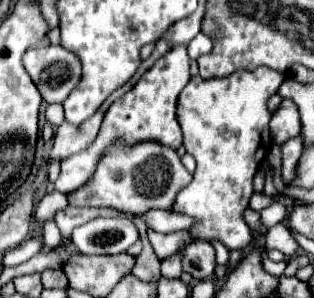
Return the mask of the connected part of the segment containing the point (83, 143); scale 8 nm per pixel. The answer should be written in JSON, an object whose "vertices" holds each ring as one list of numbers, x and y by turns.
{"vertices":[[115,93,99,107,99,111,89,117,87,121,83,121,79,127,71,125,71,123,63,123,59,129,57,129,57,135,55,135,55,143,53,143,53,149,49,153,49,163,55,163,55,161,63,161,83,149,87,149,97,133,99,133,99,127,101,127,101,121,103,121,103,115,107,111,107,107,115,101]]}

